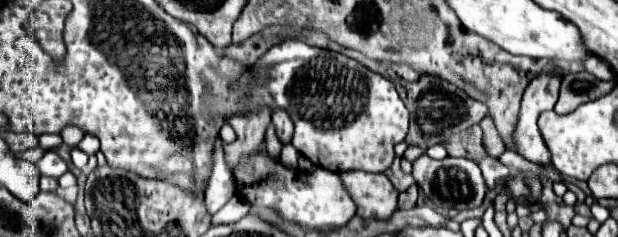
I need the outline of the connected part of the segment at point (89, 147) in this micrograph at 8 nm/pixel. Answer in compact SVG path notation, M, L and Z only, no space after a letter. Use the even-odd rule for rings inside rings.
M85 133L85 137L79 141L79 145L77 145L81 151L85 151L87 155L95 155L97 151L99 151L99 141L97 141L97 137L93 137L93 135L89 135L89 133Z

